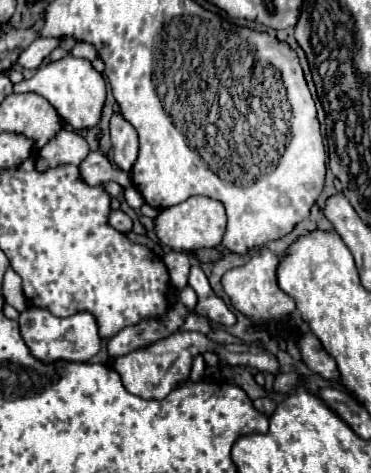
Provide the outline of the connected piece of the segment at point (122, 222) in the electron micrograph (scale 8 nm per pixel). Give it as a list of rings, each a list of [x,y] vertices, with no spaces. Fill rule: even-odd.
[[[113,211],[109,219],[111,219],[109,223],[111,223],[117,231],[121,231],[121,233],[129,233],[129,231],[133,229],[133,219],[131,219],[129,215],[125,215],[123,211]]]

